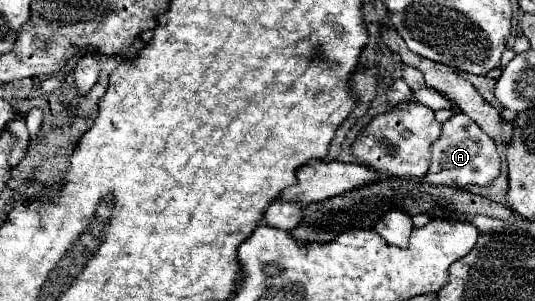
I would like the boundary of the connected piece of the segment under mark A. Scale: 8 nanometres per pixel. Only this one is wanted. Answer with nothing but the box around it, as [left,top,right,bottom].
[425,112,501,188]

